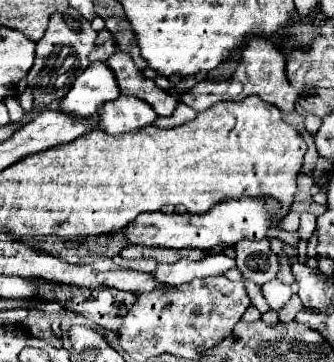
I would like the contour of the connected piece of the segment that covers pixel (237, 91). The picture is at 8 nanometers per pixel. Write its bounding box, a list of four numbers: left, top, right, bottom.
[180,38,300,112]

